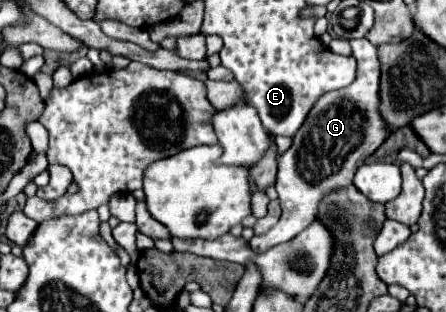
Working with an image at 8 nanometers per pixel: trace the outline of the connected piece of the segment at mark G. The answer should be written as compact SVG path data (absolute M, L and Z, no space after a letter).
M351 39L353 57L357 61L357 79L339 91L325 93L305 123L293 137L293 145L279 159L275 189L281 197L281 219L263 235L255 235L249 245L255 253L263 253L297 237L309 223L315 221L319 201L337 187L353 183L355 171L371 157L389 137L389 129L379 115L379 59L377 47L367 39Z

